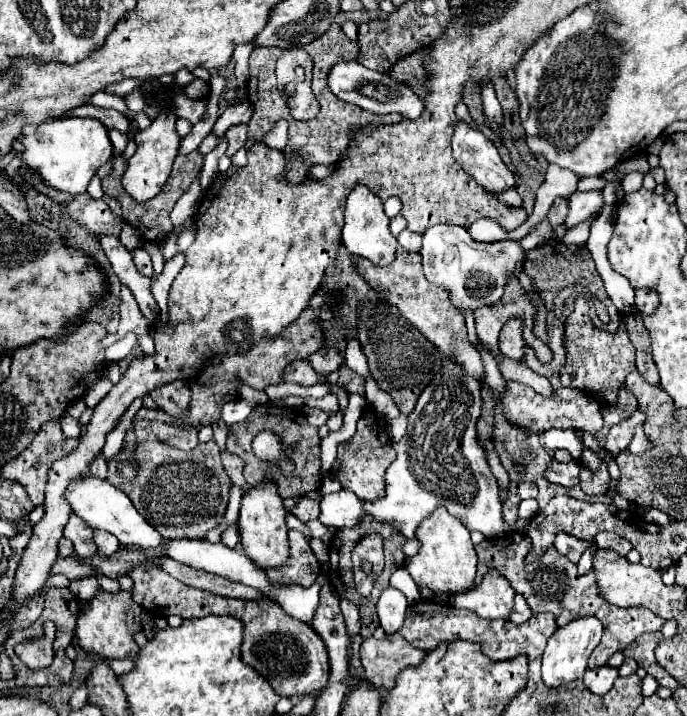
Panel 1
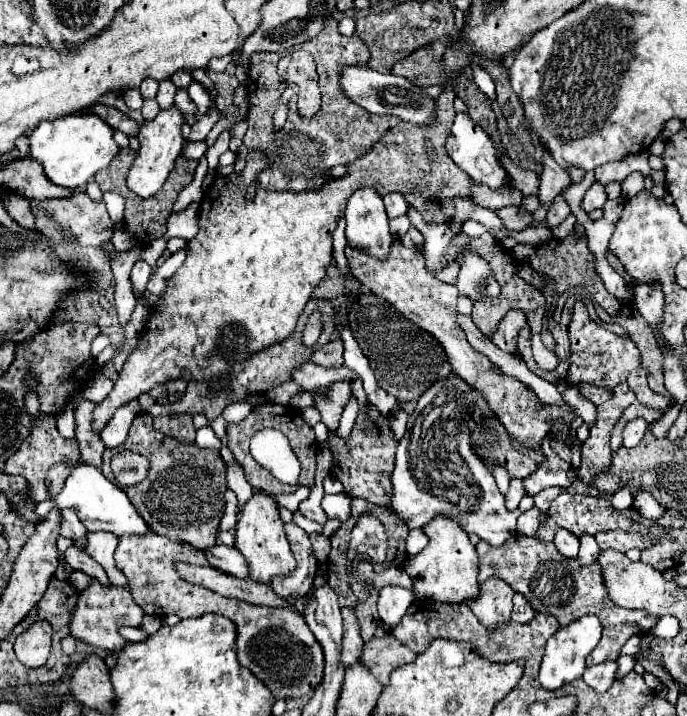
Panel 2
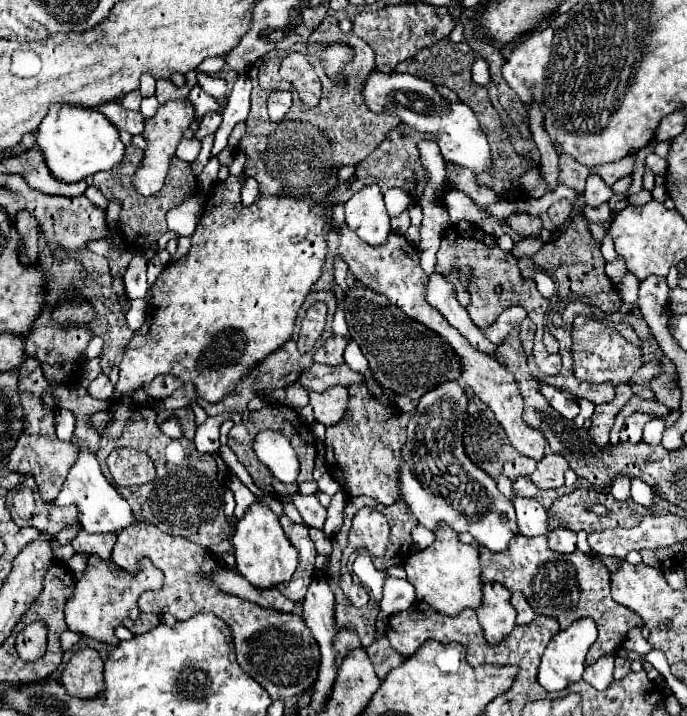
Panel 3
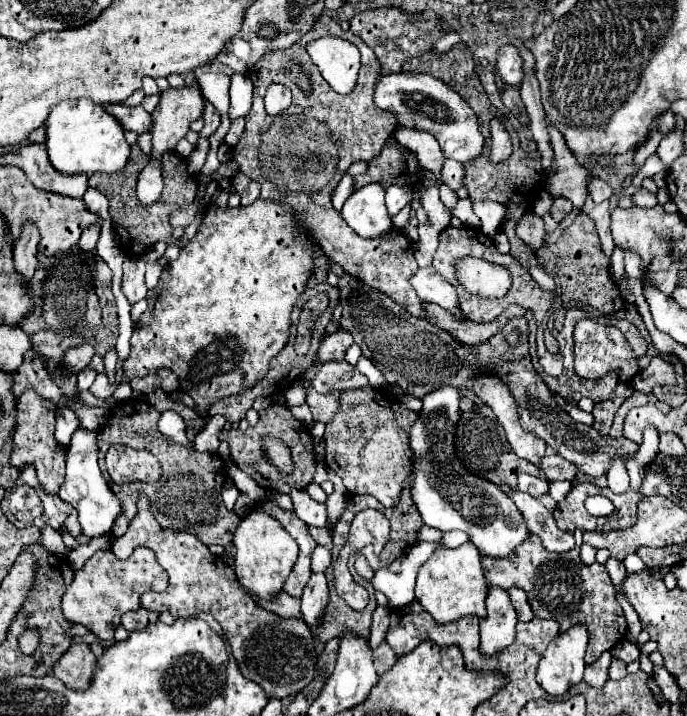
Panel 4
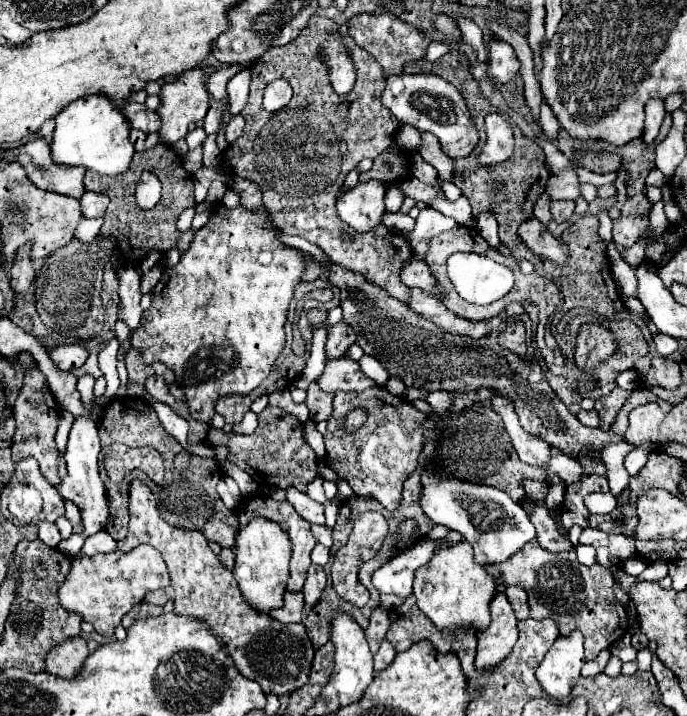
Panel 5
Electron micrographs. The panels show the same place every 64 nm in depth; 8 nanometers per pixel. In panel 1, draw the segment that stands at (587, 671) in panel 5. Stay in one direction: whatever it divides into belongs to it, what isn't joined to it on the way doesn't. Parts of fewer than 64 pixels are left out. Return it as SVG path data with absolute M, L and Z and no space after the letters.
M600 666L598 670L588 670L584 674L584 682L594 694L606 694L616 678L618 678L618 670L608 666Z

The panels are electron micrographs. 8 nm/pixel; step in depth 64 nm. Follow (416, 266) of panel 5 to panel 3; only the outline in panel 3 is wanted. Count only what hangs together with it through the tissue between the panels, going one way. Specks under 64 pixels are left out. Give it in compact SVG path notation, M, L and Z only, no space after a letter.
M438 272L428 276L428 284L426 284L426 300L428 304L432 304L436 310L440 310L446 320L456 326L460 330L460 334L480 352L484 354L494 354L496 346L478 330L478 326L470 320L468 312L458 304L456 294L454 294L454 286L448 284Z

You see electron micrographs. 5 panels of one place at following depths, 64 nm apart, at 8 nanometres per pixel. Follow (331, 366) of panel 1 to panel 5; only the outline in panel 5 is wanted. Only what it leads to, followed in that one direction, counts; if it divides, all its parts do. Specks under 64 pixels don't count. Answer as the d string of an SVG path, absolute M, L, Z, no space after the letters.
M338 322L334 326L330 326L330 334L328 334L328 342L326 342L326 358L340 358L346 354L346 350L356 342L356 334L354 330L350 330L350 326L344 326L344 322Z

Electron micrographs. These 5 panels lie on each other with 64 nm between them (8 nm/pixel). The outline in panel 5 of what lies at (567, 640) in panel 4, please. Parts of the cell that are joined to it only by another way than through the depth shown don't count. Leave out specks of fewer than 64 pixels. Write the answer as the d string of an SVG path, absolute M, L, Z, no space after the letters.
M574 630L570 636L560 636L552 648L546 652L542 664L536 670L536 678L540 682L540 686L552 696L552 698L566 698L570 694L570 690L576 686L578 678L580 678L580 670L584 666L584 636L580 630Z

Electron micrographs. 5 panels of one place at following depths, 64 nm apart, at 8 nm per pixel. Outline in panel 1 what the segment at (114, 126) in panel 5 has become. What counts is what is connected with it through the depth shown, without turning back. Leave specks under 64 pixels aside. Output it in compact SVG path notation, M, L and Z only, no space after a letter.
M90 118L50 120L40 124L34 134L26 134L20 140L24 144L22 152L24 166L40 174L44 184L50 186L52 190L70 194L74 198L86 192L90 178L112 156L112 142L108 138L108 130L102 126L102 122Z

